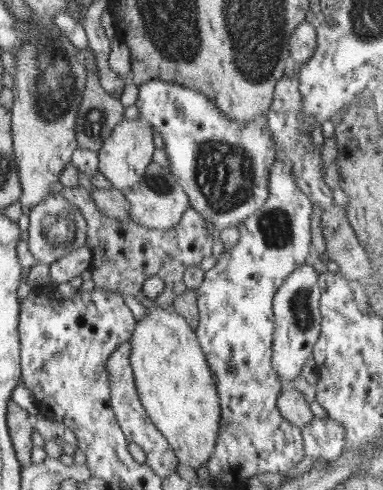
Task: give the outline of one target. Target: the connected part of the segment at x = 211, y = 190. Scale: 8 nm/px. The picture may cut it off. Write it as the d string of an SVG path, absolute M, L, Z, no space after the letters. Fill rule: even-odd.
M159 79L150 80L138 88L136 105L139 117L149 122L162 136L172 174L184 189L190 207L203 216L208 226L218 230L237 226L263 207L269 196L270 167L277 160L277 148L269 130L267 115L260 115L249 124L239 124L223 114L213 101L197 90Z

